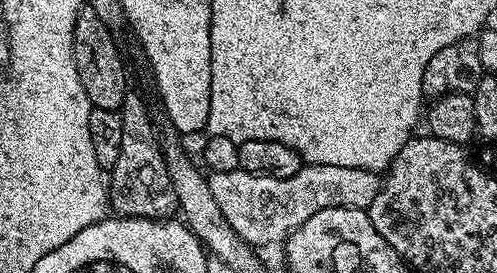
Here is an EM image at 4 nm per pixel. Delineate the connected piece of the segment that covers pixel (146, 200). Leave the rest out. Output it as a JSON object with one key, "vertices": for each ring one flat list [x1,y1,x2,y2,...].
{"vertices":[[127,92,118,115,120,129,124,132,120,139,120,156,116,156,116,164,108,170,109,209,123,218,169,219,177,211,178,201,172,180,168,180,168,168,158,143,154,114,140,95]]}

